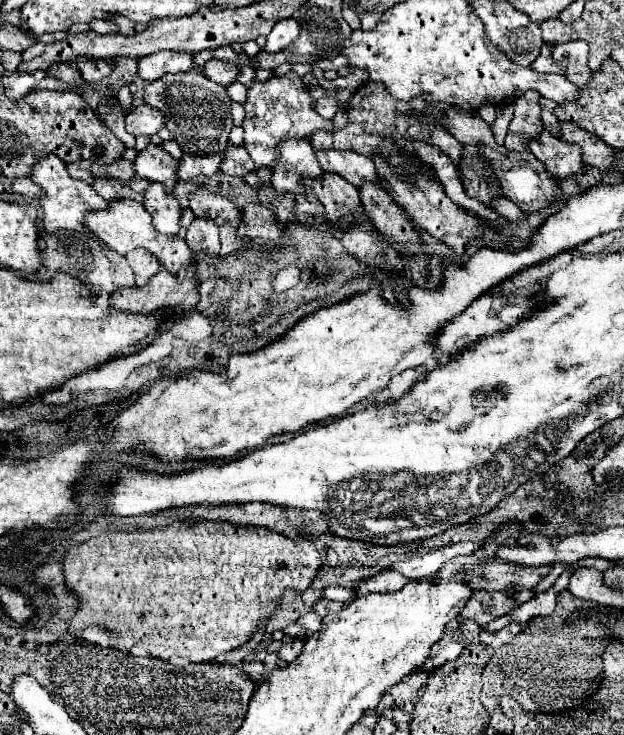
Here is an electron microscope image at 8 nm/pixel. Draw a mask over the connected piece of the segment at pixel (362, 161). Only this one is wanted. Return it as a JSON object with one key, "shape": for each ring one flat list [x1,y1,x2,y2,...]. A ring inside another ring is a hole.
{"shape":[[316,151,316,157,326,173,336,173,354,187,360,187,364,181,380,181,374,161,364,155,354,155,354,151]]}

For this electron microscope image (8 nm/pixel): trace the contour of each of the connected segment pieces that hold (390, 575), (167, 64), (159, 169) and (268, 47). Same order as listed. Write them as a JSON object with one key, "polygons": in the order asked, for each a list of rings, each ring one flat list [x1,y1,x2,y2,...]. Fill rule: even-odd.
{"polygons":[[[382,571,376,577,370,577,358,587,358,595,368,595,368,593,394,593,400,591,406,583,414,583,416,579,404,577,398,571]],[[160,51,156,55,146,55,144,59,140,59,138,75,144,81,156,81,166,73,184,73,192,67,192,55,184,55,178,51]],[[150,145,148,149,140,151,134,161,136,175,148,181,156,181,168,187,168,193,174,193,174,183,178,181,178,161,170,157,162,147]],[[282,19,274,25,274,29,270,31,270,35,266,37,266,45,262,47,262,51,266,53,280,53,284,51,288,45,292,45,300,35,300,25,296,19]]]}

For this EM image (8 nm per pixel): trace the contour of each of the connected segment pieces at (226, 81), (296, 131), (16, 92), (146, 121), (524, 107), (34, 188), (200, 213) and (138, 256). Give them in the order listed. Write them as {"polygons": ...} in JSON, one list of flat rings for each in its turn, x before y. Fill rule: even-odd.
{"polygons":[[[216,59,208,61,202,71,204,71,204,75,208,79,212,79,214,83,224,85,224,87,232,85,236,81,236,77,240,75,240,67,238,65,228,63,228,61,216,61]],[[294,71,282,77,274,77,266,83,254,81,254,85,248,89,248,101,244,105,246,119,242,127,244,127,244,147,258,169,262,167,272,169,278,163,280,143,288,139,308,139,318,129,332,131,334,127,332,119,320,117,314,111,314,105,316,105,316,99,310,95,308,87]],[[34,71,34,73,12,73,12,75,2,75,4,87,6,87,6,95,10,99,22,99,24,95,28,95,34,85,44,79,46,73,44,71]],[[140,105,140,107,132,109,126,117,126,131,134,137,156,135,164,125,166,125,164,115,150,105]],[[528,91,514,105,514,119,510,123,504,147,508,151,528,151,528,143,544,131,540,119,540,93]],[[12,179,12,187,16,189,18,195,30,197,30,199,40,199,44,195,44,189,40,189,32,179]],[[196,189,196,193,190,195,190,209,196,217,210,217,212,221,216,221,216,225,230,223,238,227,242,221,242,213,232,201,206,189]],[[130,251,126,255,134,275,136,275,136,283,142,287,144,283,148,283,148,279,152,275,156,275,156,271,160,271,160,263,158,259,154,259,154,255,148,255,144,251]]]}

